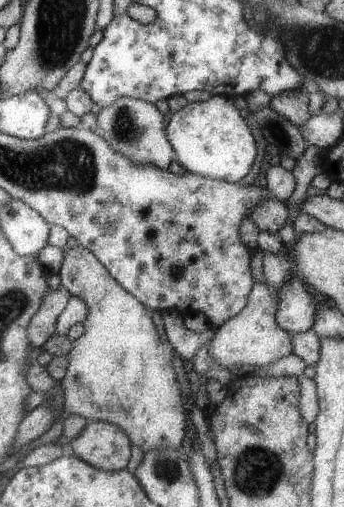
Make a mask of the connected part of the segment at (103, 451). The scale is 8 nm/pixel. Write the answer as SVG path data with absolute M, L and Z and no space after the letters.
M89 421L69 445L75 456L97 469L123 470L129 461L128 437L107 422Z

